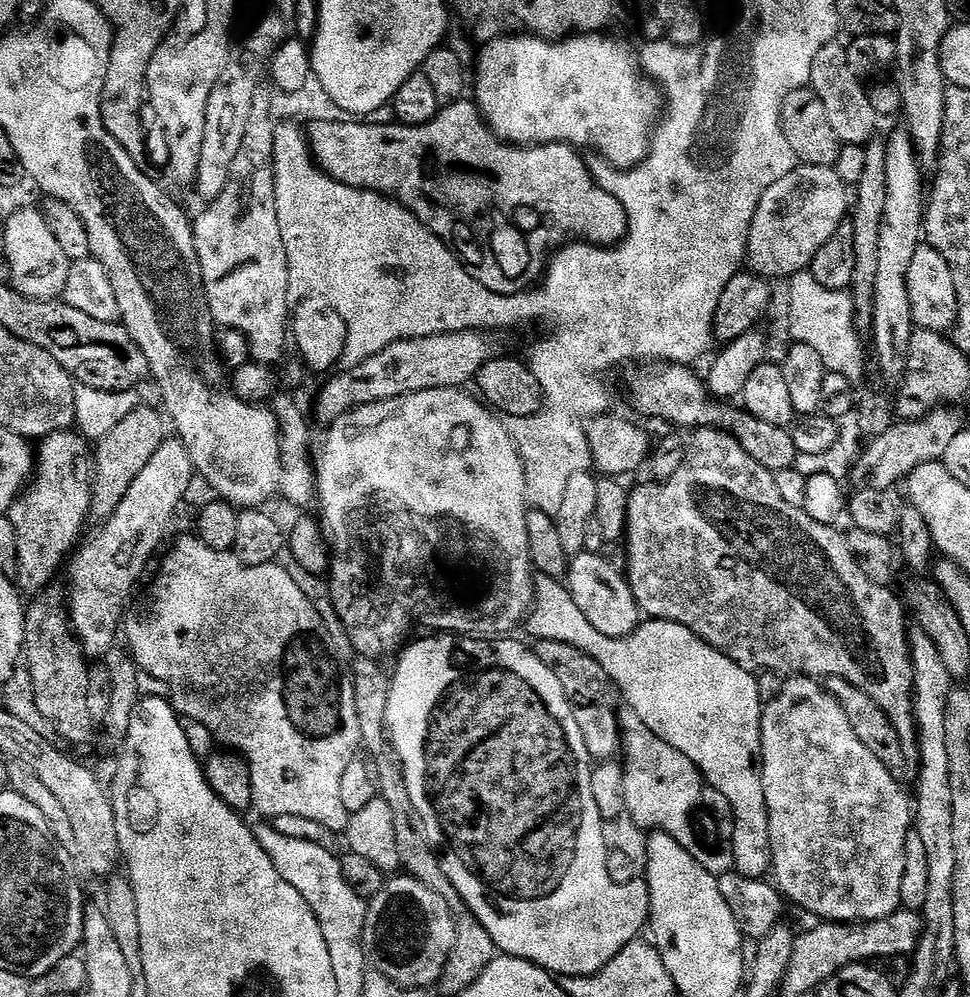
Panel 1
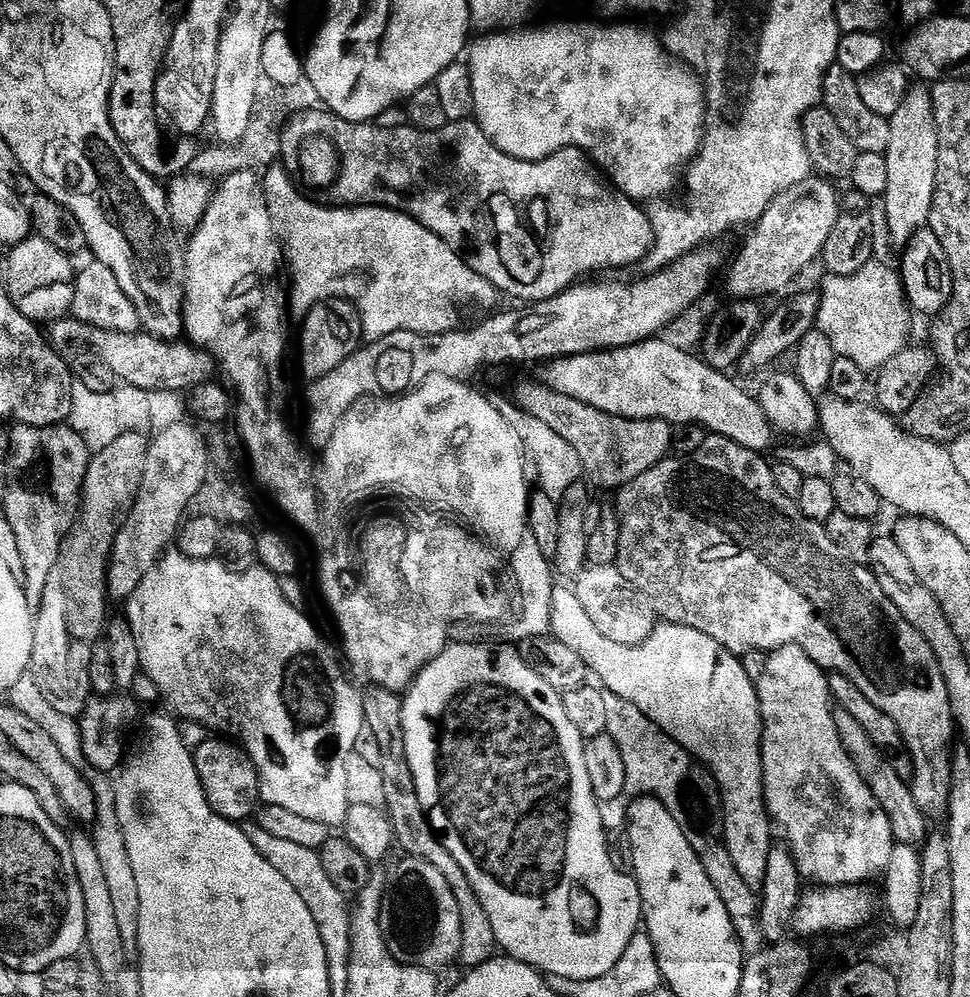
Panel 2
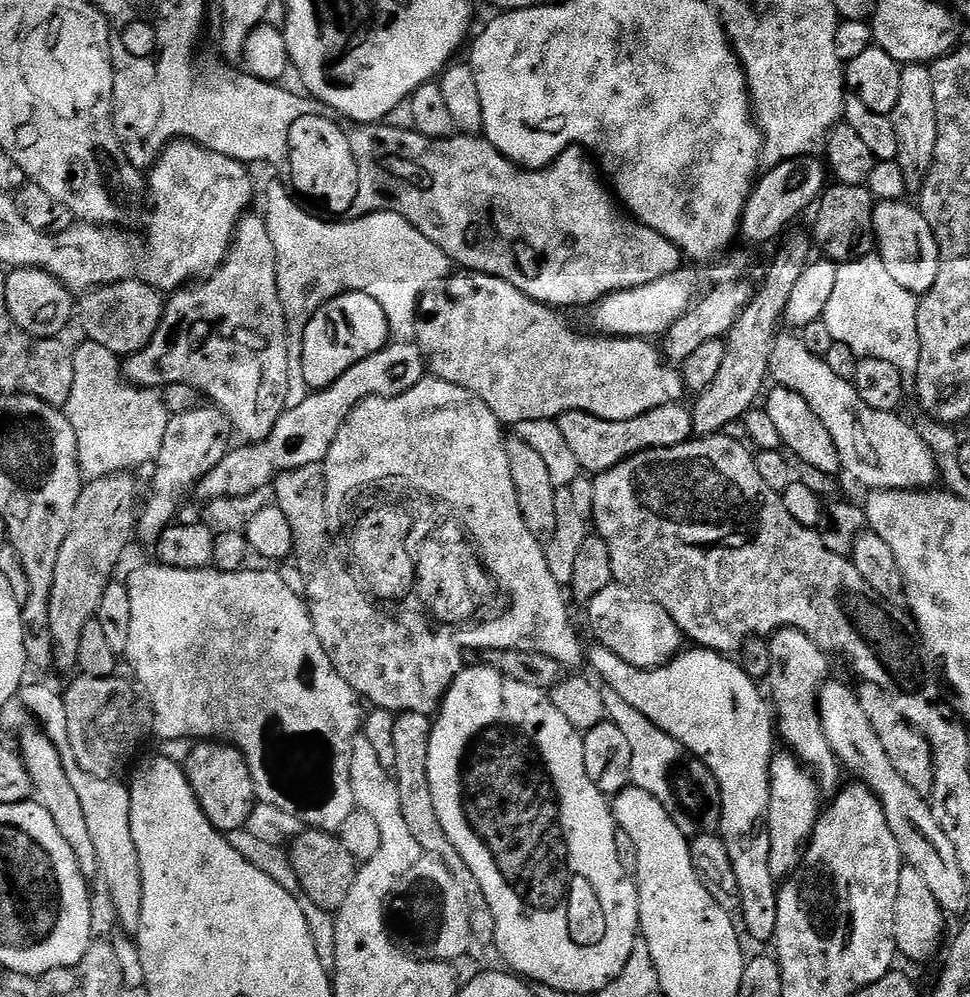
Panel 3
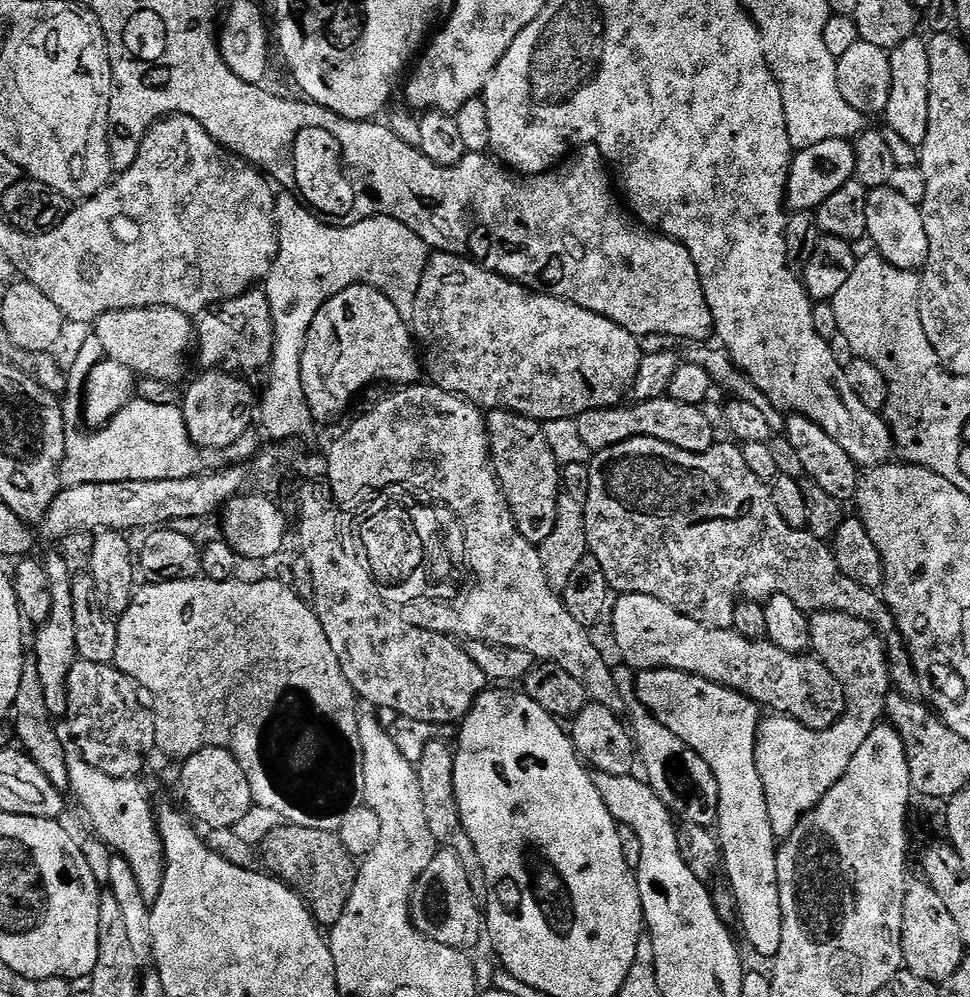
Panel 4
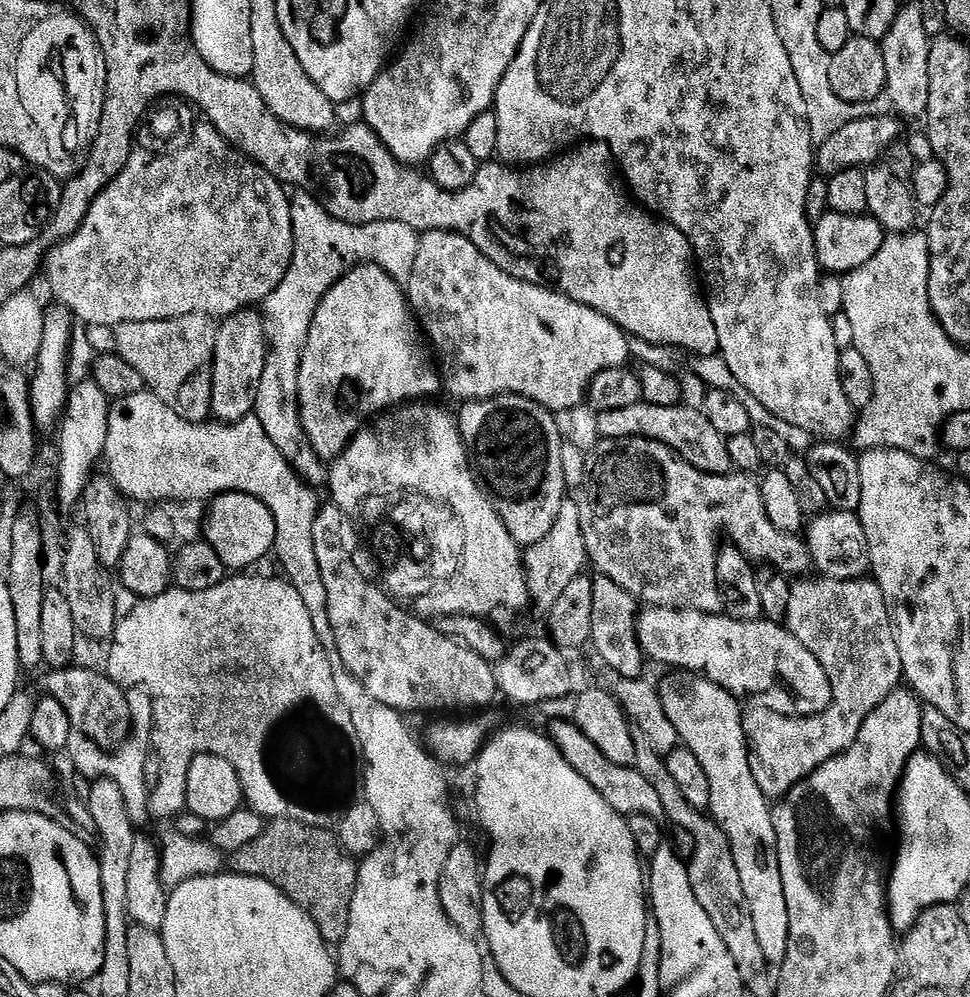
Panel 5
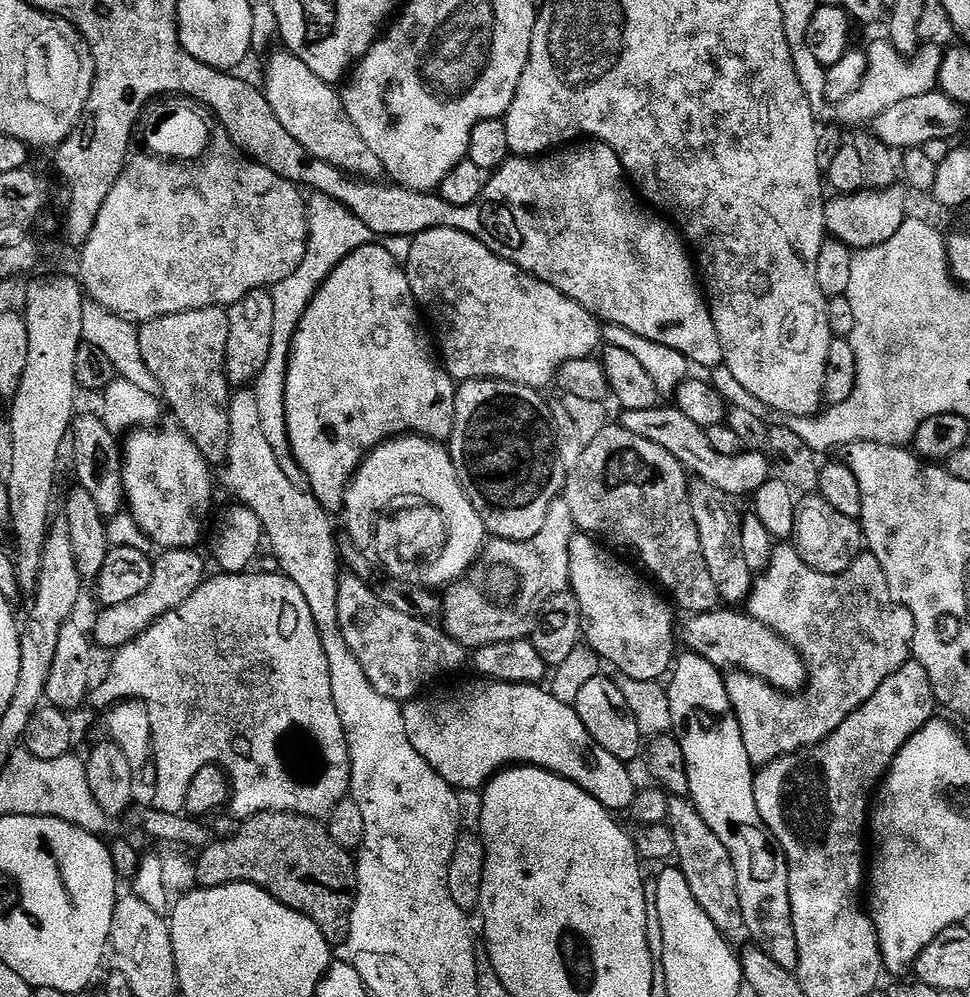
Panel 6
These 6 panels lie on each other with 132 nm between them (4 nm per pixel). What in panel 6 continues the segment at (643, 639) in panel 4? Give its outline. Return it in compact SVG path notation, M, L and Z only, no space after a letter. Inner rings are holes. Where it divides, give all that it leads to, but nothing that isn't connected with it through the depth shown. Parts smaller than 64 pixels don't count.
M717 610L715 612L701 612L699 614L693 615L689 620L692 621L689 622L688 629L686 629L685 632L682 632L683 643L684 640L686 643L688 643L688 645L686 645L687 651L698 653L699 656L706 658L706 662L710 662L713 666L715 666L715 668L719 668L721 670L739 670L742 672L748 672L750 675L757 676L758 679L764 680L768 684L774 685L776 688L780 689L781 692L799 694L804 691L808 683L808 671L804 665L804 660L800 657L798 650L794 647L794 645L792 645L790 642L786 642L774 630L770 630L770 626L766 626L762 622L758 622L756 619L754 619L753 616L749 616L740 610Z

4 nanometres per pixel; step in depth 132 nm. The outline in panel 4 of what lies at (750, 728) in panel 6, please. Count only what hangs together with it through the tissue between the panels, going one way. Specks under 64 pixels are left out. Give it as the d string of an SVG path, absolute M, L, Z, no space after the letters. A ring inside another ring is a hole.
M813 612L808 621L811 651L828 667L830 674L838 678L844 691L844 713L834 726L814 730L800 724L797 720L783 714L772 714L761 719L760 731L756 733L756 761L758 774L762 778L762 790L766 798L766 810L770 814L770 826L778 838L788 836L798 826L800 819L823 798L846 774L846 766L850 766L854 754L862 747L862 742L870 738L870 730L881 723L888 707L888 694L893 687L892 675L888 673L888 654L883 639L872 625L862 618L854 618L841 612Z

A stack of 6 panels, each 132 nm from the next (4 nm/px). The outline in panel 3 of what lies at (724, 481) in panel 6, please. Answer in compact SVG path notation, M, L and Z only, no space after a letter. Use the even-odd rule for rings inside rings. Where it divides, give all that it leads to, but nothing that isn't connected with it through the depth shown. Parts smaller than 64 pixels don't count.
M683 403L658 406L658 410L650 410L638 418L630 418L626 422L610 422L602 418L594 418L585 412L567 412L558 421L560 433L568 449L578 458L581 469L588 474L599 474L618 466L626 458L651 448L669 448L684 444L693 439L692 413Z

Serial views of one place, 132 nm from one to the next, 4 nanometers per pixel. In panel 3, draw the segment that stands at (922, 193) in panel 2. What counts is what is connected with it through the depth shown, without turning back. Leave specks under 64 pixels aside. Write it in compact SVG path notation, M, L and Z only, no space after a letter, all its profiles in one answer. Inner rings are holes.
M905 64L900 69L902 90L898 90L898 106L893 110L892 125L898 134L898 163L902 178L906 178L909 193L919 193L924 186L924 179L934 162L934 150L938 146L938 114L934 110L934 78L931 67L927 64Z

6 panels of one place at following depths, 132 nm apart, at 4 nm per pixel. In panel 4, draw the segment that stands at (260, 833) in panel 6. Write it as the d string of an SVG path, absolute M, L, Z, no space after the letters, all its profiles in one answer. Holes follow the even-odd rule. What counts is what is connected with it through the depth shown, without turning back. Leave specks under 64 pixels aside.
M284 822L264 840L262 845L262 864L277 880L287 884L297 892L301 900L308 906L309 912L321 926L331 926L342 918L342 910L346 910L346 902L350 902L350 894L354 894L354 882L358 871L357 861L342 846L339 835L326 830L310 830L306 826Z

